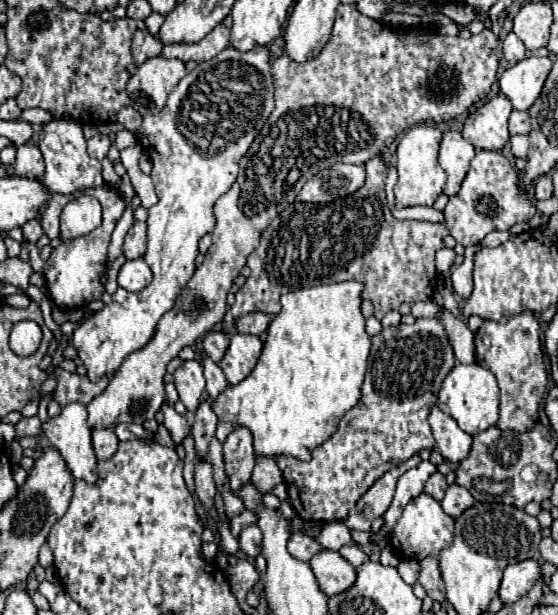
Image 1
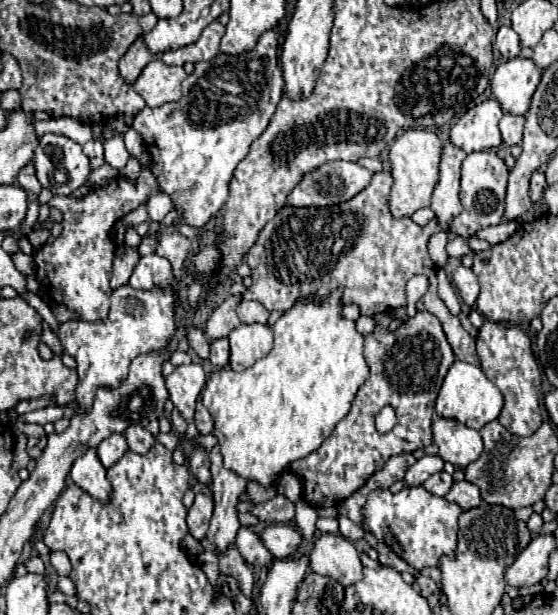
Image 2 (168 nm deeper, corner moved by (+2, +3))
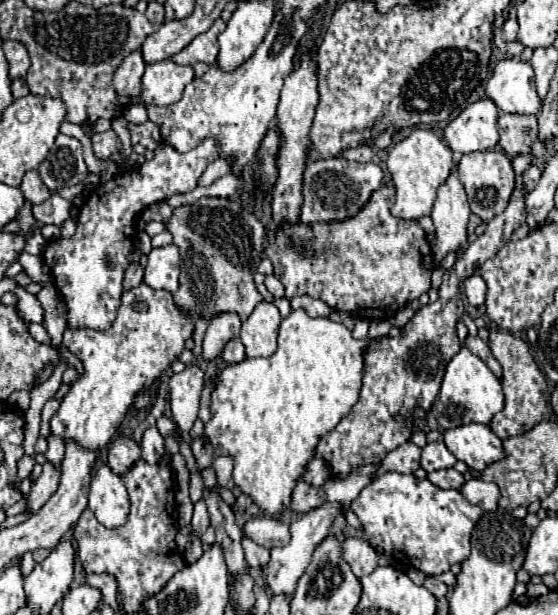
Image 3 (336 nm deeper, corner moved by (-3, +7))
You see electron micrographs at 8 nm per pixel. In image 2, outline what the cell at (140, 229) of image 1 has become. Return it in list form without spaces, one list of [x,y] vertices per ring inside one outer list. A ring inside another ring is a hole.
[[[121,247],[115,253],[113,259],[113,277],[111,277],[111,289],[117,289],[121,285],[127,285],[129,273],[135,269],[139,261],[139,249],[137,247]]]

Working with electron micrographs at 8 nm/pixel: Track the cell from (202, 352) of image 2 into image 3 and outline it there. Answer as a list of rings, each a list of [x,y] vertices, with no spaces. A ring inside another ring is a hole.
[[[166,245],[152,249],[148,255],[148,265],[144,269],[144,283],[154,289],[166,289],[174,293],[178,289],[178,275],[180,275],[180,257],[178,247]]]

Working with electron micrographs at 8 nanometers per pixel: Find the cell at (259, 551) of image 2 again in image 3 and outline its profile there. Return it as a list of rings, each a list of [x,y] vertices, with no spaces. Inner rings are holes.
[[[242,539],[242,549],[244,549],[244,555],[246,555],[246,563],[252,567],[252,569],[262,569],[264,565],[268,565],[268,559],[270,559],[270,551],[256,545],[254,541],[250,539]]]

